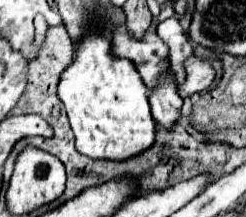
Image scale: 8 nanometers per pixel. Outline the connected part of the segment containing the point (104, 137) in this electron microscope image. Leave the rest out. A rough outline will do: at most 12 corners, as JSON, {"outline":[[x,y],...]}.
{"outline":[[92,21],[58,83],[76,149],[154,143],[148,87]]}

